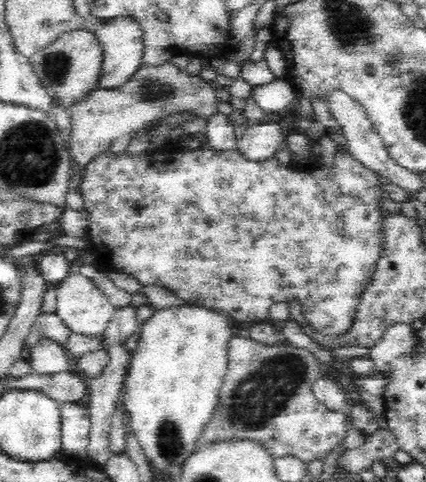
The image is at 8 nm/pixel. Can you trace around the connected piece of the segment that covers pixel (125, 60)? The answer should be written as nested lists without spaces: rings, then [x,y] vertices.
[[[93,16],[89,17],[89,30],[92,30],[103,47],[103,81],[101,82],[101,87],[103,89],[116,89],[124,86],[126,81],[130,81],[139,71],[139,66],[144,61],[147,45],[142,40],[142,27],[139,27],[132,17],[114,17],[113,20],[102,20]]]

